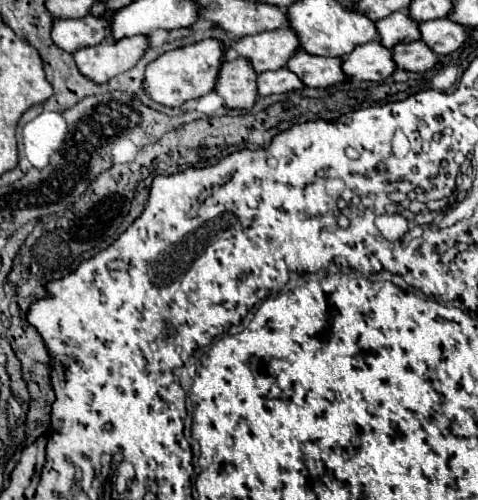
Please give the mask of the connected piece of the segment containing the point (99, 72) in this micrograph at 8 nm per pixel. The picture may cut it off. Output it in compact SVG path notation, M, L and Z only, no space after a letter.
M128 37L118 43L110 39L74 53L78 71L94 83L108 83L112 77L132 69L148 47L148 37Z

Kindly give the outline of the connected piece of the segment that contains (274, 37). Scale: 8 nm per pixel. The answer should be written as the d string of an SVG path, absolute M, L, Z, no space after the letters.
M280 27L274 31L240 37L232 47L238 57L250 61L256 73L264 73L286 67L288 59L300 49L300 43L290 27Z

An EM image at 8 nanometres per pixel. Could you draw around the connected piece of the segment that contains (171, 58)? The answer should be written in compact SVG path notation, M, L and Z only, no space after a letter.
M204 39L194 45L166 51L156 61L146 67L144 73L144 91L158 105L180 109L186 101L208 95L214 89L214 81L220 71L220 57L224 55L222 43L218 39Z

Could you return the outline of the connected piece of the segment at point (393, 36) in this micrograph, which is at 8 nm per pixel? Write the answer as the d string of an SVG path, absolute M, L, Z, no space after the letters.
M392 13L390 17L384 17L382 21L374 23L378 29L378 41L392 49L398 43L410 43L420 39L418 23L410 19L408 13Z

